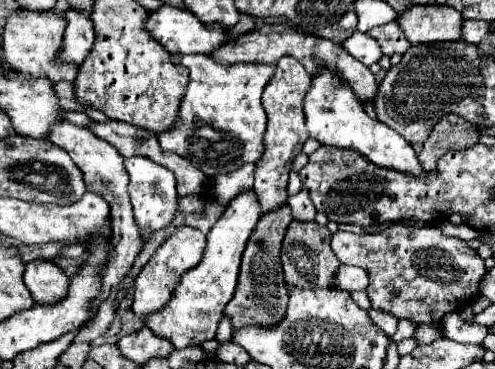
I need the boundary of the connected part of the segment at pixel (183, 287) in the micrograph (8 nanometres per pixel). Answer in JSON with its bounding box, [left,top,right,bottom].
[146,190,262,348]

